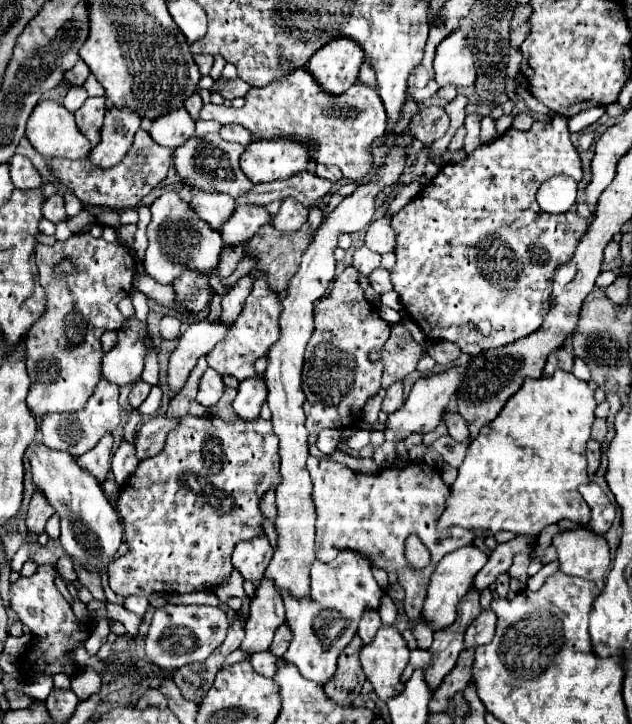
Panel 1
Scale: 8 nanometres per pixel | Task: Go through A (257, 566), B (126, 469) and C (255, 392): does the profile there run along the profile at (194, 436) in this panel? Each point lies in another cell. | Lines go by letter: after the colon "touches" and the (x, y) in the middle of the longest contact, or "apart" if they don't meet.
A: touches (240, 542)
B: touches (131, 474)
C: touches (248, 420)

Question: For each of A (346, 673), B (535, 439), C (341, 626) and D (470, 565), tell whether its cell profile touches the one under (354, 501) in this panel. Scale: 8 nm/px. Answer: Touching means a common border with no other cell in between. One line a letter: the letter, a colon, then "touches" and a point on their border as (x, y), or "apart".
A: apart
B: touches (453, 525)
C: touches (343, 550)
D: touches (433, 571)

